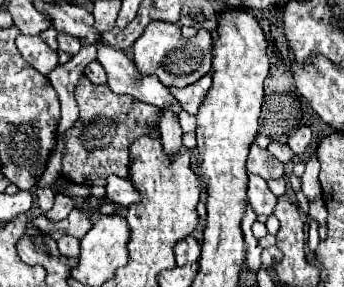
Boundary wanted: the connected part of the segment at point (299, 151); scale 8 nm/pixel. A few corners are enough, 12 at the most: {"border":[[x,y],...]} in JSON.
{"border":[[299,128],[287,138],[287,146],[303,156],[313,142],[311,128]]}

